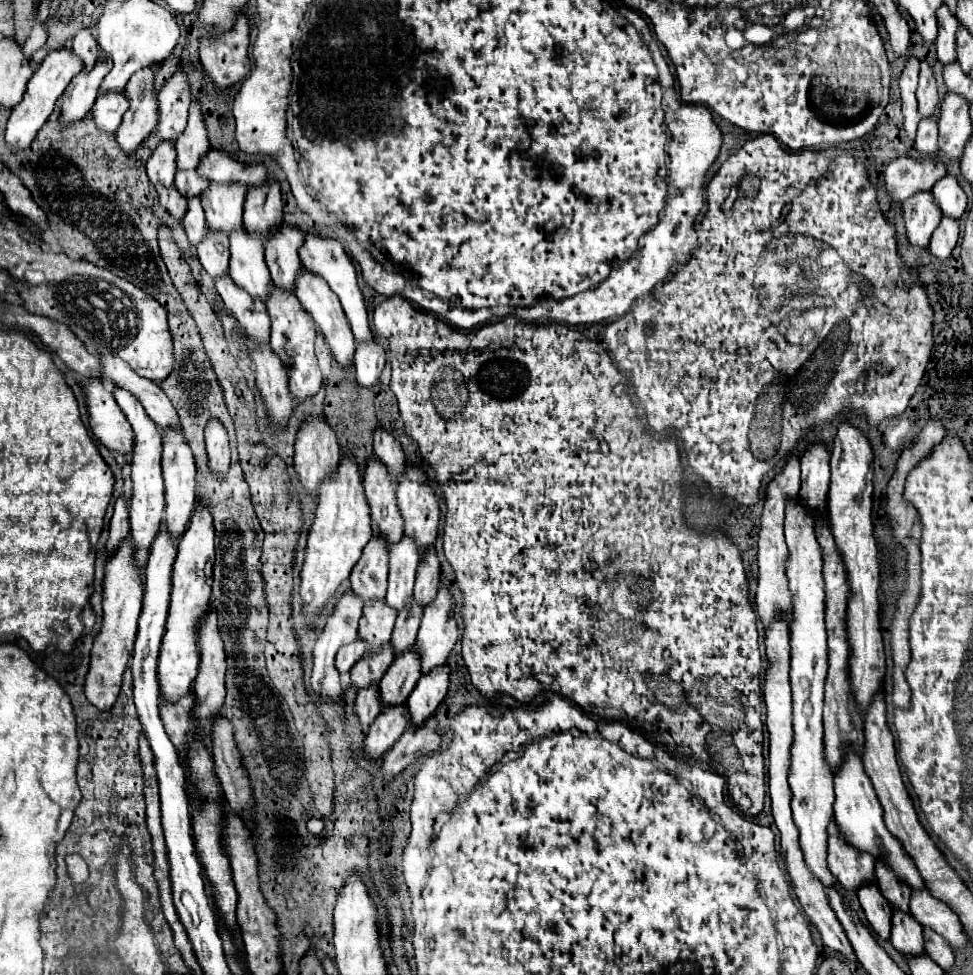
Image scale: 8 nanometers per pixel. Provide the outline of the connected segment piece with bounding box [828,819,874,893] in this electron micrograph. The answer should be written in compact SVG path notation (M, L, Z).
M834 819L830 821L828 869L846 891L854 893L874 877L874 857L870 853L858 853L854 845L846 845L846 841L838 837L838 825Z

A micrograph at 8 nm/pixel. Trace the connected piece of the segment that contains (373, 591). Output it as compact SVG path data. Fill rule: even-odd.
M378 533L368 541L360 561L350 573L352 591L362 599L384 599L388 581L388 545Z

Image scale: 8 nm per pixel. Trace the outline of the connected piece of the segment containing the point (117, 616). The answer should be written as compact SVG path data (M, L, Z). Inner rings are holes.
M126 539L116 551L116 555L112 557L112 561L106 565L104 601L102 601L104 619L102 619L100 633L94 637L90 669L84 683L86 699L100 711L110 711L114 701L118 699L122 673L126 671L128 661L132 657L132 649L134 649L138 617L142 611L142 595L144 595L144 579L140 579L138 569L134 569L132 565L132 543L130 539Z

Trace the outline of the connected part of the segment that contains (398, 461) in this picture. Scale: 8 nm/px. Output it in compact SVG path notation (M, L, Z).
M378 425L374 429L374 453L384 461L384 465L388 467L388 473L392 479L396 479L398 475L404 473L404 451L400 441L386 431L382 425Z

